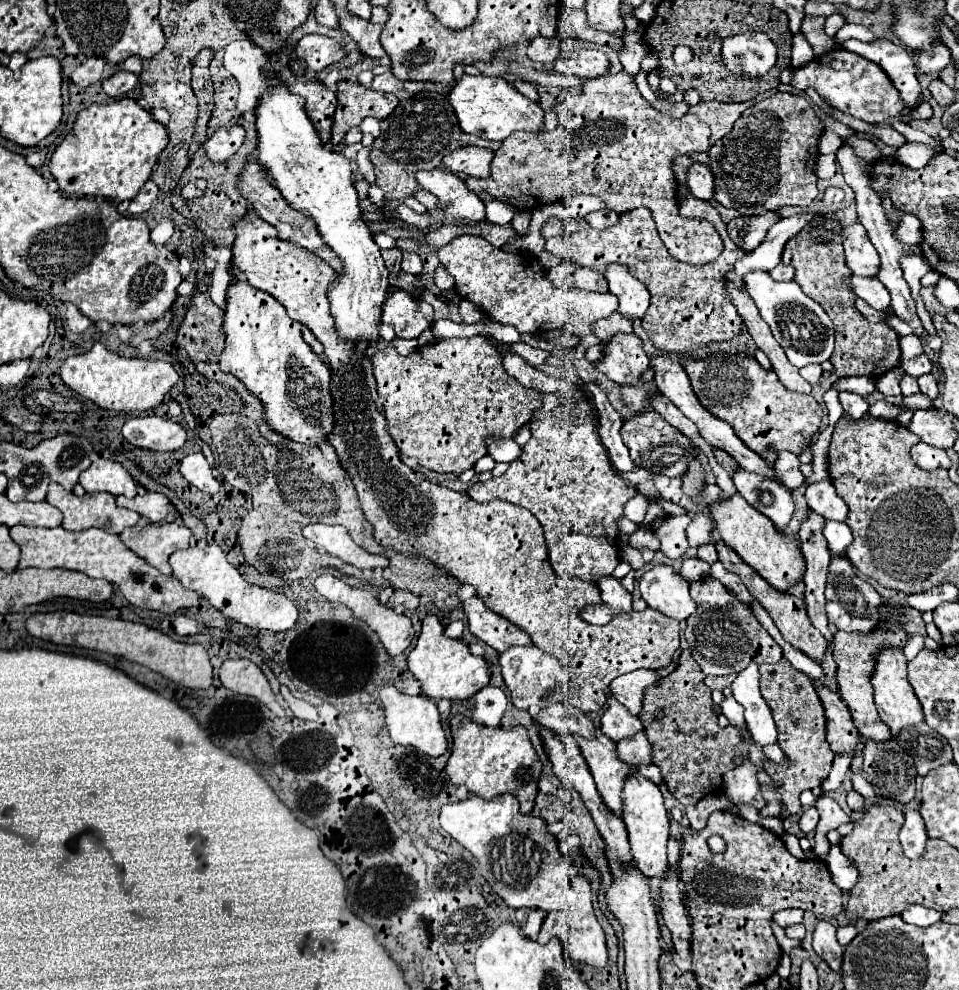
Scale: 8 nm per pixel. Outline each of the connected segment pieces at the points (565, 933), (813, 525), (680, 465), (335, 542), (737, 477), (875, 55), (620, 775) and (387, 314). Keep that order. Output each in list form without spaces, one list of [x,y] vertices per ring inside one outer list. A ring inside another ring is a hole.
[[[570,876],[570,885],[574,890],[574,898],[572,898],[569,908],[554,910],[546,915],[538,934],[538,942],[548,942],[550,938],[560,938],[563,954],[568,958],[570,968],[575,971],[586,964],[594,966],[594,968],[604,968],[608,962],[608,950],[606,950],[604,930],[594,916],[591,884],[584,876]]]
[[[808,510],[808,518],[800,528],[800,548],[806,558],[806,574],[804,574],[806,610],[812,626],[816,626],[822,632],[822,636],[830,642],[832,634],[828,630],[828,618],[824,608],[826,606],[824,586],[828,578],[830,552],[826,546],[826,538],[822,536],[822,526],[824,526],[824,518]]]
[[[658,412],[648,414],[636,414],[622,426],[622,440],[626,448],[630,450],[630,458],[638,468],[644,468],[652,474],[664,474],[664,476],[682,476],[688,468],[688,464],[696,458],[696,448],[690,444],[690,440],[680,434],[674,426],[670,426]]]
[[[310,524],[302,530],[306,540],[314,542],[316,550],[322,550],[330,556],[336,556],[344,560],[346,564],[352,564],[360,570],[366,568],[386,568],[388,558],[386,556],[374,556],[366,552],[364,548],[356,546],[350,534],[344,526],[328,526],[328,524]]]
[[[738,468],[732,474],[732,480],[736,484],[738,494],[748,504],[752,504],[764,516],[768,516],[778,530],[786,528],[794,514],[792,492],[786,486],[776,484],[776,480],[772,478],[746,472],[744,468]]]
[[[844,40],[840,46],[848,52],[854,52],[854,54],[878,64],[888,74],[892,86],[896,86],[896,90],[904,102],[904,108],[912,110],[916,106],[916,102],[922,94],[922,88],[914,74],[914,62],[904,48],[900,48],[898,44],[894,44],[890,40],[874,40],[870,44],[860,42],[860,40]]]
[[[600,728],[594,730],[594,738],[586,740],[582,736],[574,736],[584,760],[588,762],[588,768],[594,776],[594,782],[598,786],[598,792],[608,806],[610,812],[620,816],[622,806],[622,788],[628,776],[628,766],[616,758],[616,744],[612,744],[610,738],[606,738]]]
[[[396,290],[384,302],[382,322],[396,330],[398,338],[418,338],[426,328],[432,326],[432,306],[422,298],[410,296],[408,292]]]

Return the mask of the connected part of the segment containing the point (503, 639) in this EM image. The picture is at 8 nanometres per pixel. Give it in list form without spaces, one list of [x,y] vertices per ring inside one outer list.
[[[478,596],[462,602],[462,610],[468,618],[468,624],[470,624],[470,632],[486,642],[488,646],[492,646],[494,650],[502,652],[510,646],[526,646],[526,644],[532,644],[530,636],[516,628],[512,622],[508,622],[506,618],[494,614],[492,610],[486,608],[486,604],[482,604],[482,600]]]

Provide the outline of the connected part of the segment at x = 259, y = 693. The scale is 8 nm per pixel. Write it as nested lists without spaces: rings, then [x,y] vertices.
[[[226,660],[220,668],[220,682],[234,694],[246,694],[266,704],[278,718],[284,716],[284,708],[276,702],[274,692],[262,674],[262,670],[250,660]]]

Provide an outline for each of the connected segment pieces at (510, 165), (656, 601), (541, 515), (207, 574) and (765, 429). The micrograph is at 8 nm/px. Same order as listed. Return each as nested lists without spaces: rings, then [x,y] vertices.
[[[626,72],[604,74],[602,78],[584,82],[580,94],[572,94],[566,100],[558,100],[556,114],[560,118],[560,124],[552,132],[540,132],[540,134],[516,132],[508,136],[494,154],[490,176],[486,180],[468,178],[466,180],[468,190],[474,194],[486,192],[494,200],[500,200],[520,210],[540,208],[576,194],[594,194],[602,198],[608,210],[614,210],[618,214],[644,206],[652,212],[656,230],[674,258],[688,264],[706,264],[712,262],[716,256],[720,256],[722,240],[714,230],[714,226],[702,218],[680,216],[678,198],[676,198],[678,182],[672,172],[672,160],[676,156],[680,154],[688,156],[690,152],[708,152],[710,128],[704,122],[700,122],[692,114],[686,114],[682,120],[666,118],[660,110],[652,108],[642,98],[636,84]]]
[[[654,566],[648,570],[640,580],[640,594],[650,608],[674,620],[686,620],[696,610],[688,582],[670,566]]]
[[[580,390],[580,394],[542,394],[542,408],[532,412],[528,422],[530,426],[530,440],[522,446],[520,458],[516,458],[508,472],[500,478],[492,478],[488,482],[476,482],[468,490],[470,498],[476,502],[492,502],[502,500],[522,508],[528,508],[538,522],[542,524],[548,558],[552,568],[562,578],[582,578],[598,582],[604,576],[610,576],[618,566],[618,528],[616,520],[622,516],[622,506],[628,502],[636,490],[628,486],[614,466],[608,460],[608,452],[598,438],[598,422],[592,412],[584,414],[580,410],[588,408],[588,394]]]
[[[208,544],[204,548],[188,548],[188,550],[176,550],[170,556],[172,576],[188,590],[198,592],[202,598],[210,602],[216,610],[220,610],[226,618],[240,622],[250,628],[258,630],[270,630],[270,632],[284,632],[290,630],[298,620],[298,608],[284,596],[260,586],[250,586],[240,572],[226,560],[226,554],[216,546]]]
[[[712,354],[700,360],[690,358],[686,360],[684,370],[700,404],[716,418],[728,422],[736,436],[742,438],[750,450],[764,456],[768,464],[774,464],[782,450],[800,454],[804,446],[810,446],[810,438],[820,428],[820,404],[812,396],[786,390],[782,382],[778,382],[778,376],[766,372],[752,354]]]

